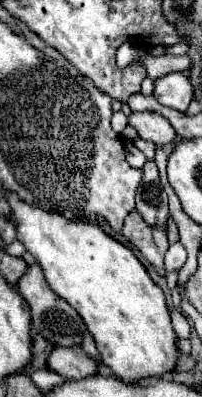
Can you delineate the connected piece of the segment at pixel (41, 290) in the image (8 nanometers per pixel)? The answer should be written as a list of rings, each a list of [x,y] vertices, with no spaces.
[[[33,264],[27,268],[27,272],[21,276],[21,280],[17,284],[17,290],[31,308],[31,330],[33,332],[41,334],[47,342],[59,344],[59,346],[77,346],[81,342],[81,338],[85,334],[85,324],[83,324],[81,316],[61,296],[57,296],[49,288],[39,264]]]

